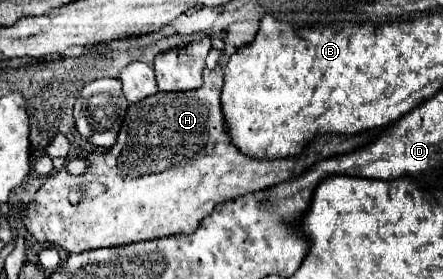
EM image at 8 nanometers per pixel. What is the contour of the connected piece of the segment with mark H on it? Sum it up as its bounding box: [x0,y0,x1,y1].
[23,67,371,253]

